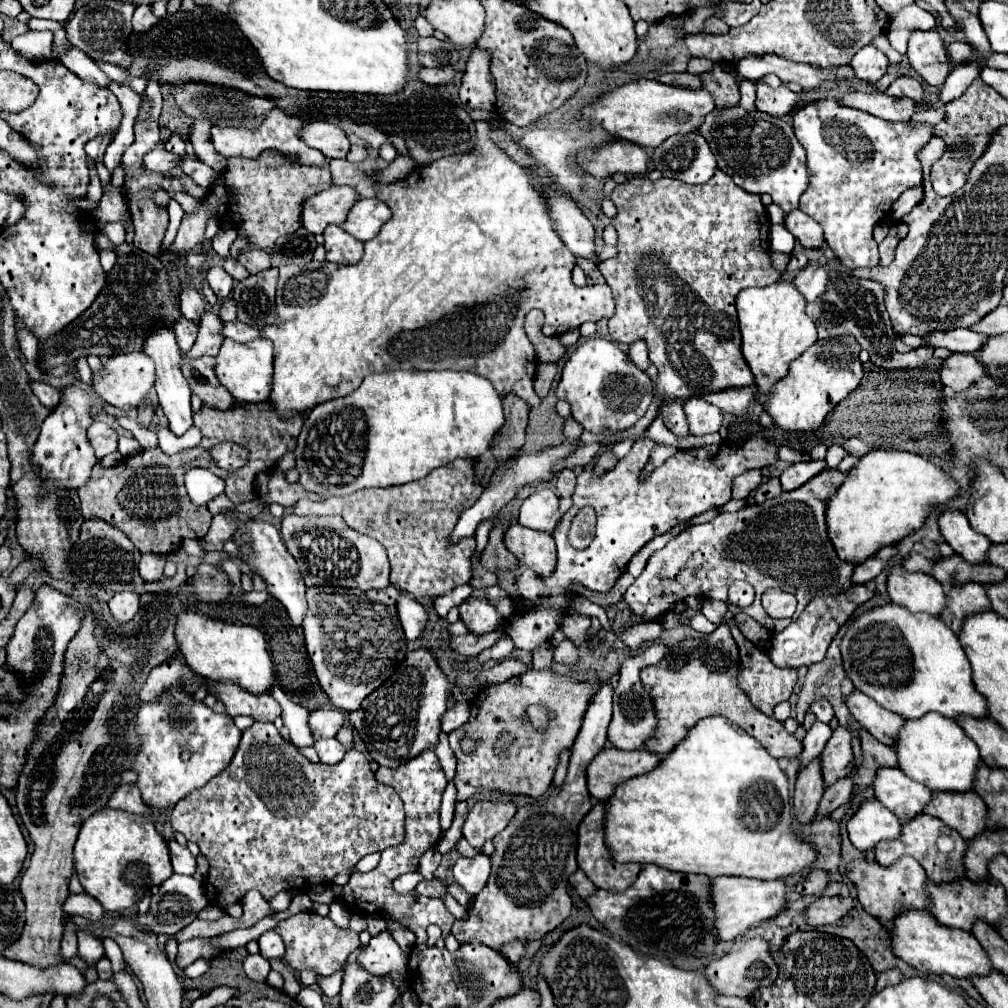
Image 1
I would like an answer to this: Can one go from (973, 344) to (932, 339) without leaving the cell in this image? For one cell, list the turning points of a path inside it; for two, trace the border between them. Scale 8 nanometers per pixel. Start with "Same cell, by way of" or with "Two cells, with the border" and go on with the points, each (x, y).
Same cell, by way of (952, 342)

